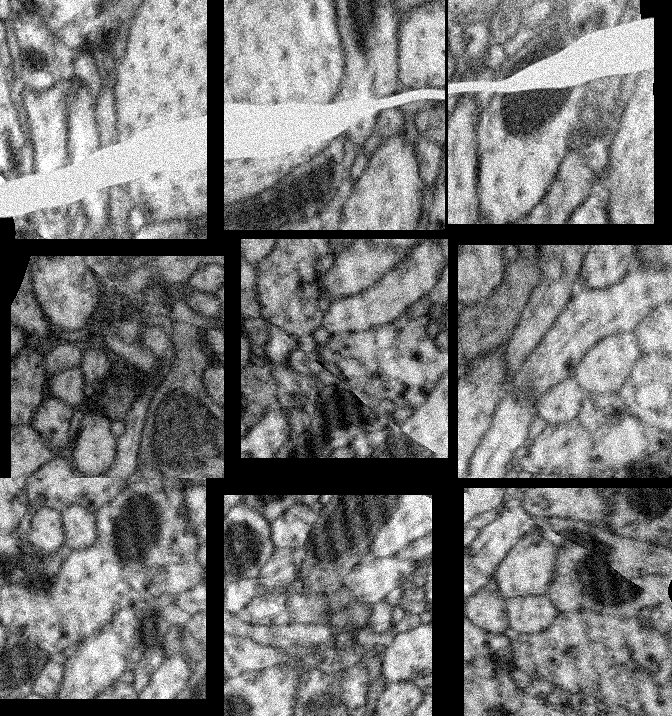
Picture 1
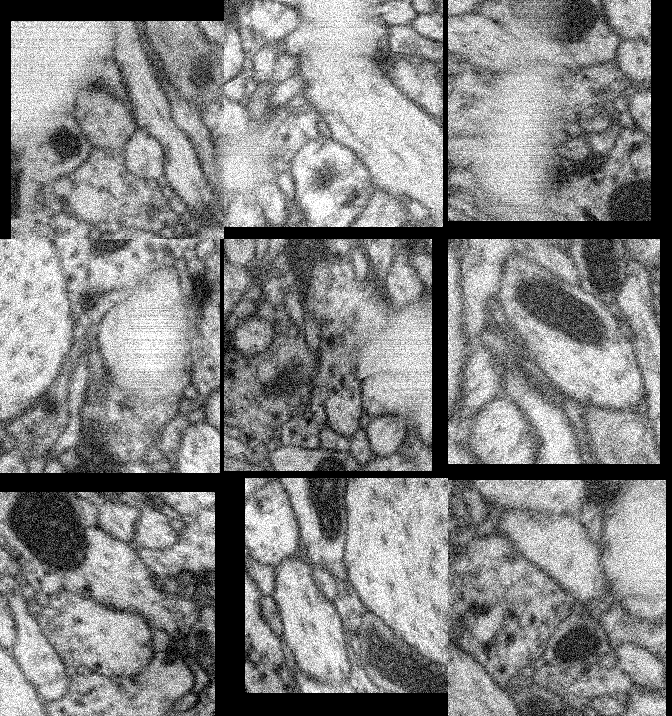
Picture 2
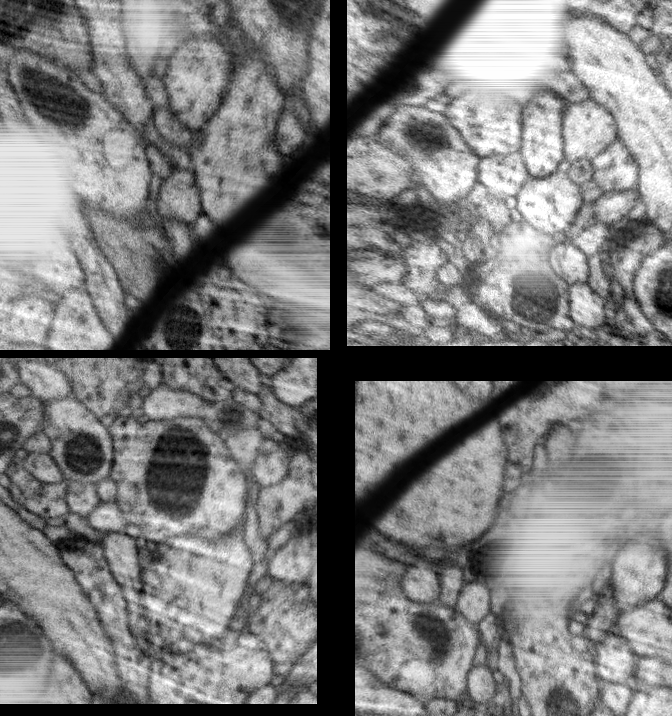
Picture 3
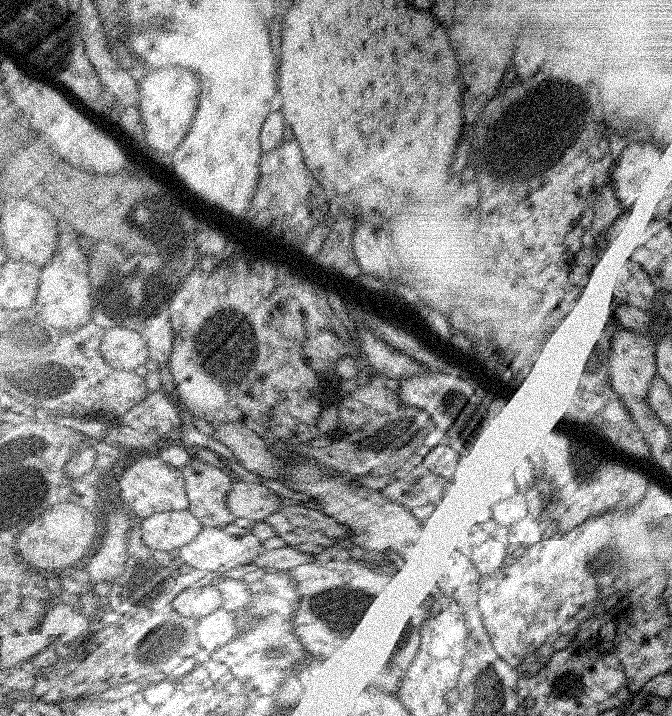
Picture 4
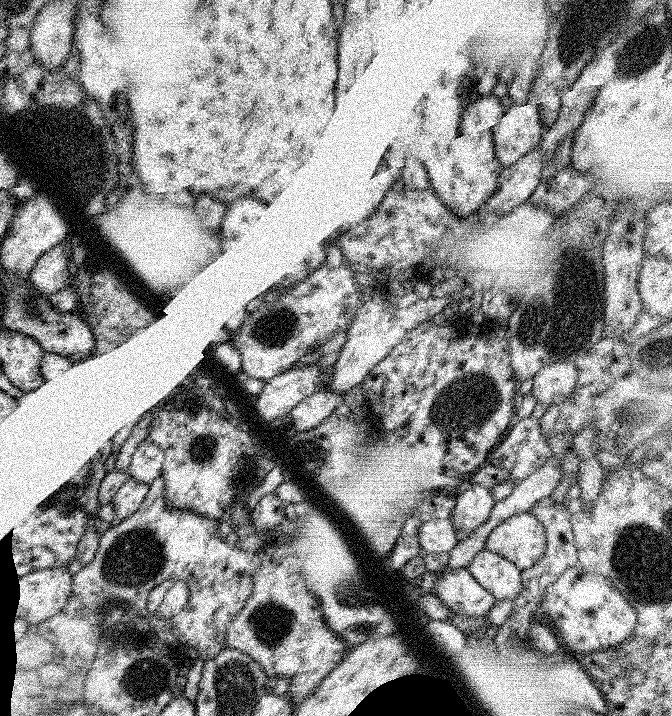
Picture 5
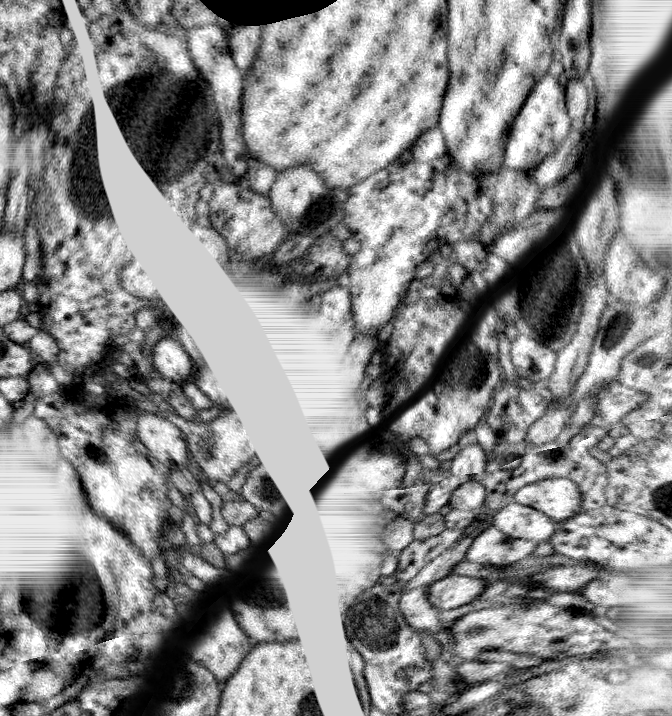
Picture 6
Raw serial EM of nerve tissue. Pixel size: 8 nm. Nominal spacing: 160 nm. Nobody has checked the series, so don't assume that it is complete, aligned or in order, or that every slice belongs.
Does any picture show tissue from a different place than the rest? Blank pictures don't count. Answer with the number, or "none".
none

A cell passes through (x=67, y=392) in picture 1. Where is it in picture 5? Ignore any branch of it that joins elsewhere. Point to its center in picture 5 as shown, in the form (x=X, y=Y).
(x=49, y=275)

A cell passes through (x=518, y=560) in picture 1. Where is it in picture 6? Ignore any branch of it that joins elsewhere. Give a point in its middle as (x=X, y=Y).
(x=555, y=497)

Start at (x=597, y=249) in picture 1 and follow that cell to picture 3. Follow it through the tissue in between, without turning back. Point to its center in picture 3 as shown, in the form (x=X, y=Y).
(x=54, y=264)

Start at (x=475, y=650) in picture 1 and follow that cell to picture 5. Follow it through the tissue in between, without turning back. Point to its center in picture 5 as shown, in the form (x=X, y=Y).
(x=459, y=592)

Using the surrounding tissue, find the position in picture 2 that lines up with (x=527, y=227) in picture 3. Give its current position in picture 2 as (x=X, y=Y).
(x=632, y=125)

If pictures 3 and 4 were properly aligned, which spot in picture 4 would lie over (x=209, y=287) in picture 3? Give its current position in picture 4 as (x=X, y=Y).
(x=280, y=292)

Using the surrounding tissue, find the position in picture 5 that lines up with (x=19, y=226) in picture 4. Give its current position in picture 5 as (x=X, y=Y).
(x=667, y=224)

